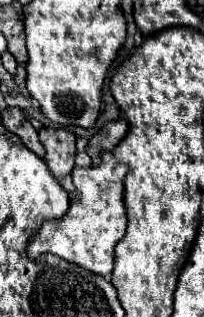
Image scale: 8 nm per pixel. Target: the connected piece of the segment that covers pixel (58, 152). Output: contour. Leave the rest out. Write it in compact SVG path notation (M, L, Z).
M41 128L41 144L45 146L45 164L55 180L69 192L75 192L71 170L75 166L75 134L65 128Z

